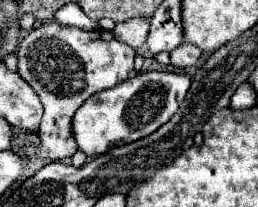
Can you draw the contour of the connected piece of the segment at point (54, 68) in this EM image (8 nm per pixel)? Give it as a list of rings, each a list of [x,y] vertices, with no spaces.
[[[45,20],[21,40],[17,58],[19,76],[37,92],[45,110],[39,124],[39,156],[47,160],[65,160],[77,152],[71,136],[73,114],[93,94],[113,88],[129,78],[133,72],[135,50],[119,42],[107,30],[83,32],[59,26],[55,20]]]

